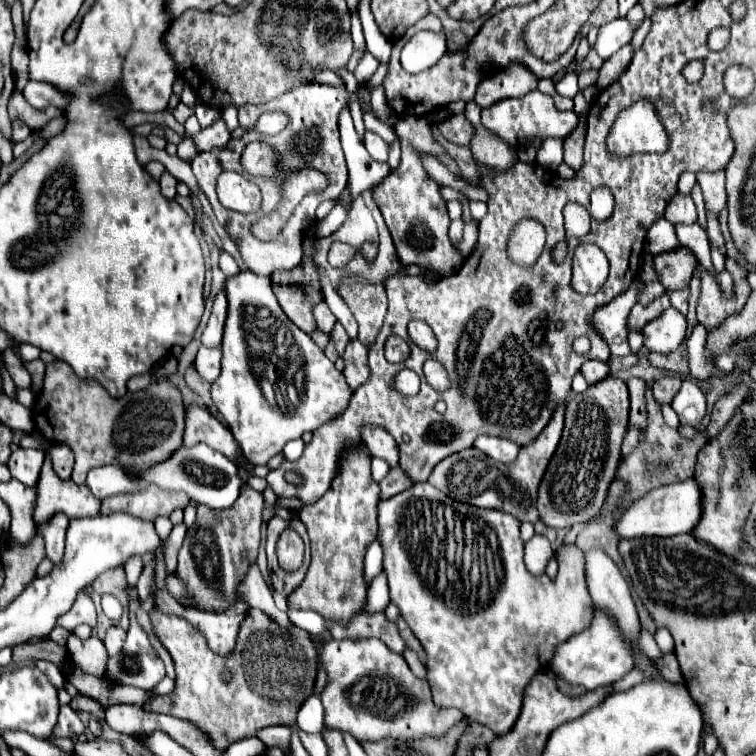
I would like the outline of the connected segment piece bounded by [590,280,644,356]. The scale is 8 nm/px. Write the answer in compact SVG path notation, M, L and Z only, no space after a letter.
M638 280L630 286L630 292L622 292L622 296L618 296L618 300L612 300L610 304L604 304L602 308L598 308L598 312L594 312L594 316L590 316L590 324L594 324L594 328L598 328L598 332L602 332L602 338L606 340L606 344L610 346L610 352L614 356L628 356L630 346L628 346L628 330L626 330L626 316L630 312L630 308L638 302L638 294L644 288L644 284Z

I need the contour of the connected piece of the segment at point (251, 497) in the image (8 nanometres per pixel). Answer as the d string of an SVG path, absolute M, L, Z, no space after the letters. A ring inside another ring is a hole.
M248 484L242 486L238 500L226 510L210 510L198 506L198 518L186 534L176 568L176 576L182 580L186 592L192 596L194 608L208 612L226 612L226 608L232 606L238 586L248 574L248 568L256 562L262 510L262 492L250 488Z

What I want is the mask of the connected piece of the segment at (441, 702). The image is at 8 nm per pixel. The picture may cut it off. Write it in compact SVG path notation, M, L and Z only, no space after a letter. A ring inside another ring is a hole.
M416 482L408 490L378 502L378 540L384 548L384 572L388 576L388 586L390 586L390 596L392 602L400 608L402 618L408 622L416 638L422 642L428 654L428 682L432 688L432 696L436 706L440 708L458 708L464 716L478 720L480 724L488 726L494 734L506 734L522 706L522 694L530 678L542 670L556 648L556 644L568 640L572 634L578 634L590 626L590 620L594 618L594 602L588 592L586 584L586 560L584 552L576 548L576 544L560 545L556 551L558 562L558 573L556 580L550 580L548 576L532 576L526 566L524 566L524 544L520 544L520 522L500 510L476 510L476 516L468 516L472 524L472 538L478 544L478 554L480 554L480 570L482 570L482 580L478 588L478 596L486 596L482 606L476 612L462 612L462 610L450 610L436 594L422 582L420 578L420 564L424 556L430 556L430 540L432 534L436 532L436 514L438 514L438 504L454 504L460 508L458 502L452 502L448 496L432 488L428 482Z

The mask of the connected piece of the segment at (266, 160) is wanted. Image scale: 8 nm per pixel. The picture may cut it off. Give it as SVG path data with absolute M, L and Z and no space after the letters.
M252 142L242 152L242 166L248 174L268 176L268 168L276 164L276 152L264 142Z

